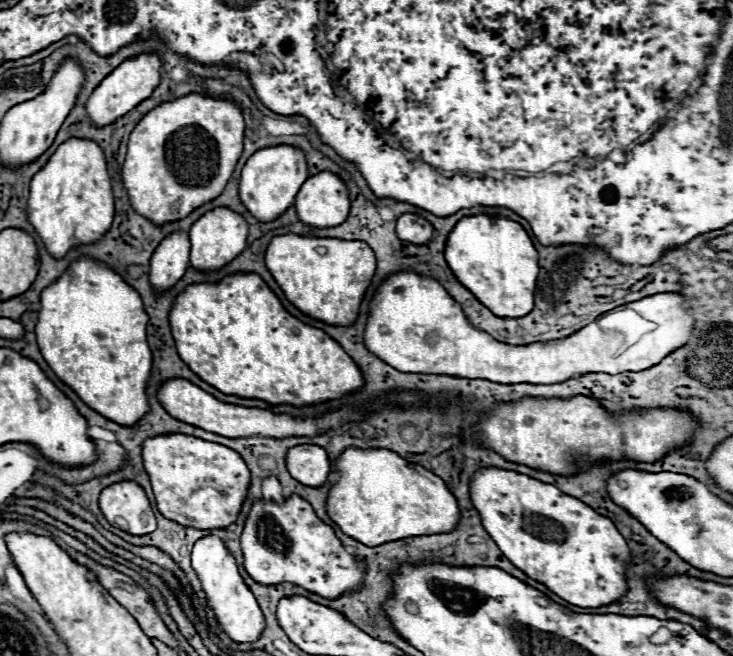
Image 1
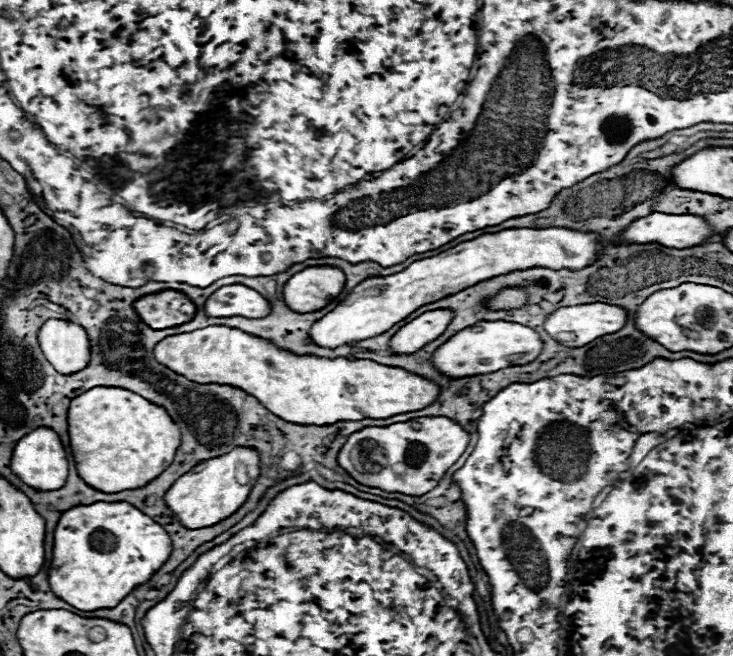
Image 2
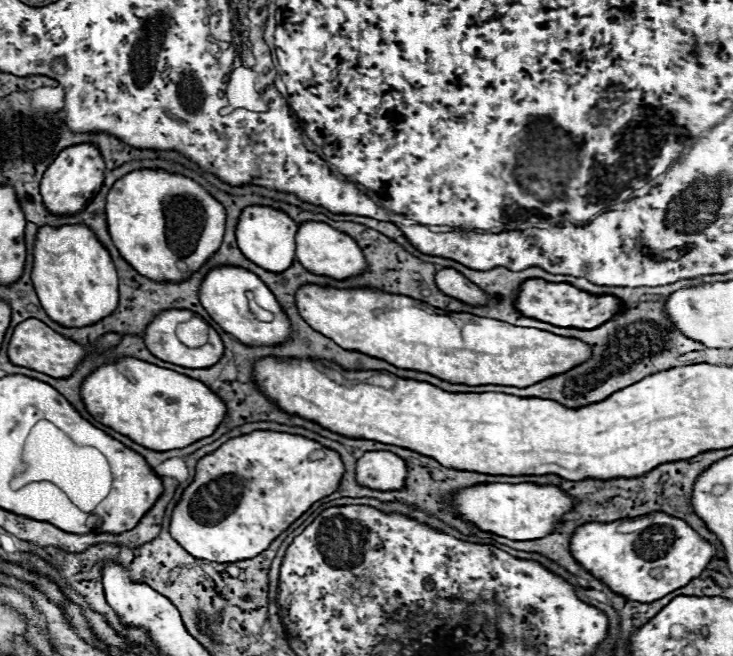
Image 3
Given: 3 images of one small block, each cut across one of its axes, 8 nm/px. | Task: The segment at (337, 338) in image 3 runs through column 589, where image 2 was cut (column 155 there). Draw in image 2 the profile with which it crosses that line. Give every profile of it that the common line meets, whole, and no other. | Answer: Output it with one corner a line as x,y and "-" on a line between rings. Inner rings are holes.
206,326
194,332
166,336
154,346
154,358
160,364
166,364
172,372
186,376
198,384
228,384
242,388
244,392
258,398
270,412
292,424
334,424
340,420
364,420
364,418
390,418
404,412
414,412
434,404
440,396
440,386
432,380
426,380
414,372
408,372
398,366
384,366
374,360
348,360
348,358
316,358
316,356
296,356
292,352
278,350
268,340
250,336
242,330
228,326

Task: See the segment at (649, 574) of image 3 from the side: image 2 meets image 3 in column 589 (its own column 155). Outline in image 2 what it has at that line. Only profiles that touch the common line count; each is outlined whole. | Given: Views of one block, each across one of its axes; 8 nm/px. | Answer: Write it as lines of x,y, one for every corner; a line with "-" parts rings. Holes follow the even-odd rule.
94,502
62,512
54,530
48,584
66,604
90,612
114,608
126,594
168,560
172,542
166,530
126,502

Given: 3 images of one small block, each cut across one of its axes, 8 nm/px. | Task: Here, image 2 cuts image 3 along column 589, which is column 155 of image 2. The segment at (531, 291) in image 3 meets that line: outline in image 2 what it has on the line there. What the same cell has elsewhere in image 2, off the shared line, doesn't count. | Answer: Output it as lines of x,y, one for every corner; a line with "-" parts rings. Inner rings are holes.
162,290
150,296
142,296
134,302
134,310
140,320
154,330
180,326
194,318
196,306
178,290

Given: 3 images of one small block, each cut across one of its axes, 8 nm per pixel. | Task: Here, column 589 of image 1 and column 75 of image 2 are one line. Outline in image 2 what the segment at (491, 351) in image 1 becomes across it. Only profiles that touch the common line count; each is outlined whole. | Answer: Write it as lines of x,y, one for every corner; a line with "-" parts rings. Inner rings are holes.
52,318
40,328
38,340
46,360
58,374
80,372
90,362
90,342
78,324

